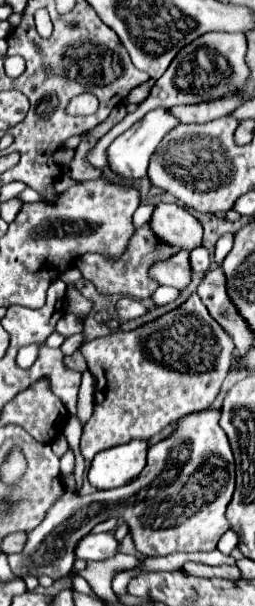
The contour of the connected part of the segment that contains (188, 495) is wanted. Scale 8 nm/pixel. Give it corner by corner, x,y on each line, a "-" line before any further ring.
202,411
180,419
178,429
168,439
148,449
148,463
140,477
124,487
94,491
90,495
64,493
58,497
56,505
46,511
42,523
28,533
22,549
26,555
26,575
66,577
76,559
76,541
108,517
118,517
128,523
136,551
142,555
216,549
220,537
230,527
226,507
234,493
234,457
218,419
220,411

